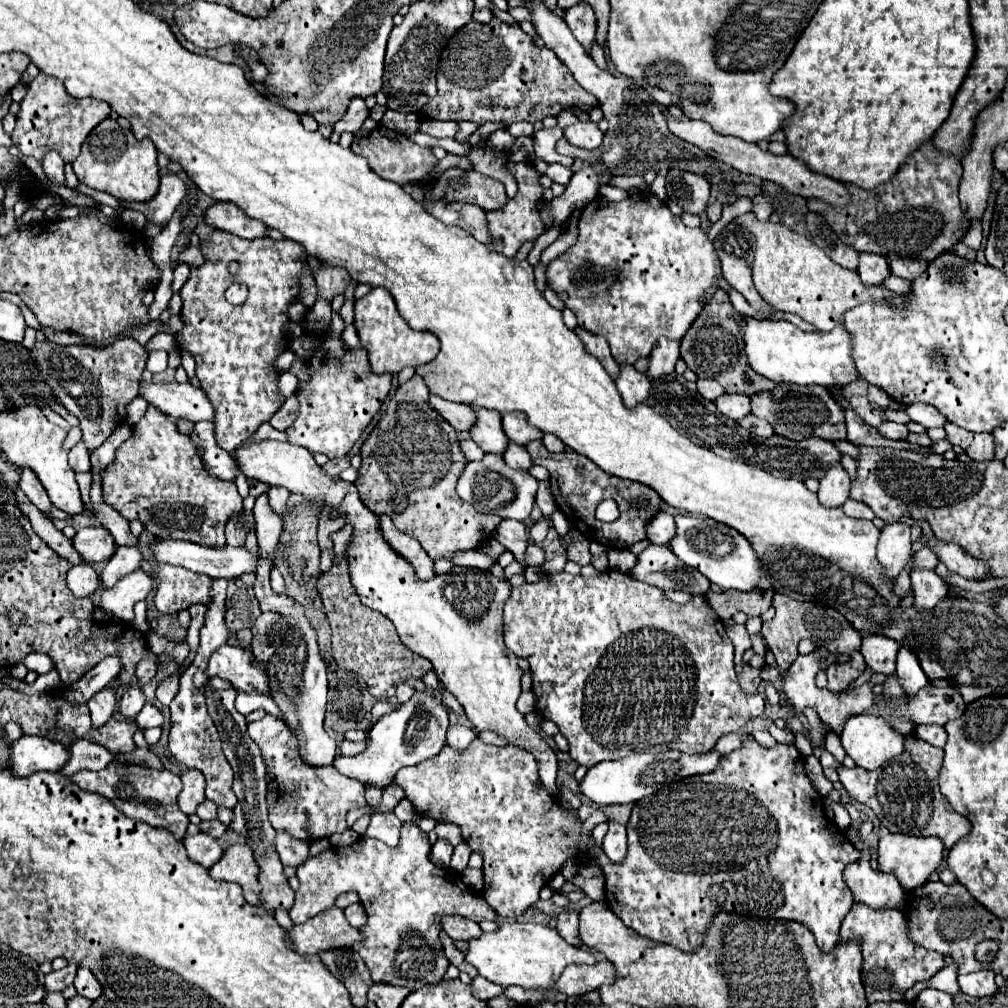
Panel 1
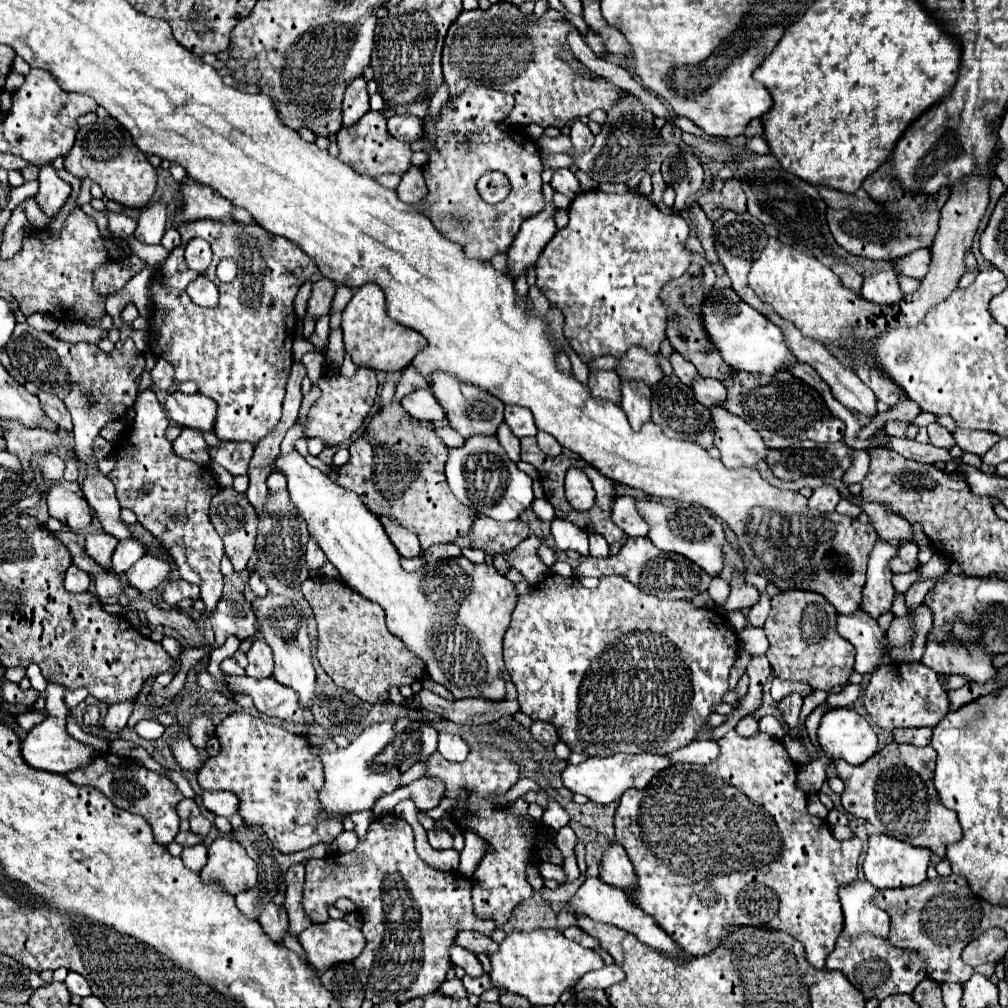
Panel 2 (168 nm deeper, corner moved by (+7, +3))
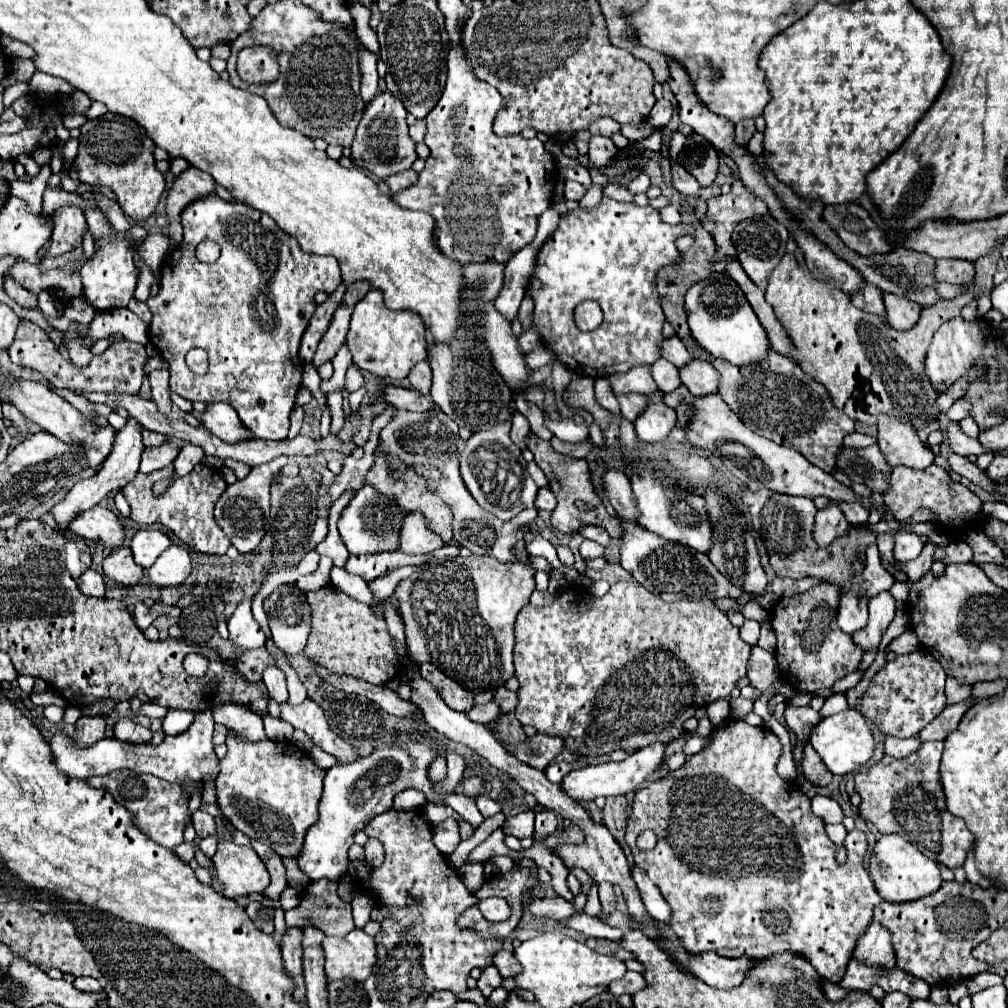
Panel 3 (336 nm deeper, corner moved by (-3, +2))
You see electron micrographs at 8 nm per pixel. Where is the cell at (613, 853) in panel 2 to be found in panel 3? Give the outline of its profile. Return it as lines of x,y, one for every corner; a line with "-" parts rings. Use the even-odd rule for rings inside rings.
634,866
632,868
632,878
638,886
638,892
640,892
640,898
648,910
648,914
656,920
670,920
670,906
666,904
666,900
662,898
660,890
656,888
654,882
650,882
650,878
646,876
646,872
640,868
640,866

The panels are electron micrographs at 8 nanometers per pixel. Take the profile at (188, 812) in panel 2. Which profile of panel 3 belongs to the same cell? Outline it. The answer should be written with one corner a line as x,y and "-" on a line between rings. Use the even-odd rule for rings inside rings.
196,810
192,814
192,824
194,824
194,830
198,834
198,838
204,838
204,836
210,836
216,832
216,822
210,814
202,812
202,810

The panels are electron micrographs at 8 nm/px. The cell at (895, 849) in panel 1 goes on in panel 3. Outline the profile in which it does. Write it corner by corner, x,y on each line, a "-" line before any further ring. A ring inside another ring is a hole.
884,834
876,842
870,856
870,876
878,894
888,902
906,902
922,898
926,894
932,894
932,890
938,890
938,886
942,884
938,864
918,852
910,842
894,834

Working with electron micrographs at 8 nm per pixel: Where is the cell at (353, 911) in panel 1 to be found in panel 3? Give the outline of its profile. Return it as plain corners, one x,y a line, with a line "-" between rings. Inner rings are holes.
406,742
406,746
380,744
370,756
362,756
350,764
332,766
324,778
324,792
320,798
320,820
308,830
302,854
296,858
298,868
310,878
328,878
338,882
348,872
348,848
354,842
354,834
378,814
392,808
392,800
398,792
416,788
422,790
432,802
432,788
426,776
430,762
438,752
422,742

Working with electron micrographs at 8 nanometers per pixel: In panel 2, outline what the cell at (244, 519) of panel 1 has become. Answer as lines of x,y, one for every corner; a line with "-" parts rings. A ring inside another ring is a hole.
232,487
220,489
212,497
212,503
210,503
210,521
216,533
224,541
224,549
226,549
228,559
234,565
234,571
244,571
248,559
254,553
254,541
256,541
256,529
258,529
256,511
252,509
252,505
248,505
248,499
244,497
244,493
236,493

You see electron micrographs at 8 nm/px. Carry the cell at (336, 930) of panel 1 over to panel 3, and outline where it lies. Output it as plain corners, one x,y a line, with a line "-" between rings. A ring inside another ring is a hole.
360,928
348,932
346,938
326,936
322,940
322,948
326,954
328,980
354,978
358,982
364,982
376,962
374,938

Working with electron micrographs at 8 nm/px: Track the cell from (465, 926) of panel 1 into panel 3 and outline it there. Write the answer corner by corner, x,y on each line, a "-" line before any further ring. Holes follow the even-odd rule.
502,948
500,952
496,952
492,956
492,964
498,968
498,972
502,974
502,978
514,976
522,968
522,966
518,966
518,960
514,958
514,954
510,950
506,950
506,948

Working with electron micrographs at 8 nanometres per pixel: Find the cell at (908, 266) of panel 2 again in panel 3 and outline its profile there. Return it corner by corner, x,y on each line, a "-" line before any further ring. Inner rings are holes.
936,260
934,278
938,282
950,282
950,284
964,284
974,278
974,264
968,260

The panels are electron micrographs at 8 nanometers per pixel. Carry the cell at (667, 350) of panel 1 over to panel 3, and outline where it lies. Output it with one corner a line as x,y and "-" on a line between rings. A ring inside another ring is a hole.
634,366
628,372
612,374
610,384
614,394
628,394
628,392
638,392
644,396
650,396
658,392
658,386
650,374
650,366

